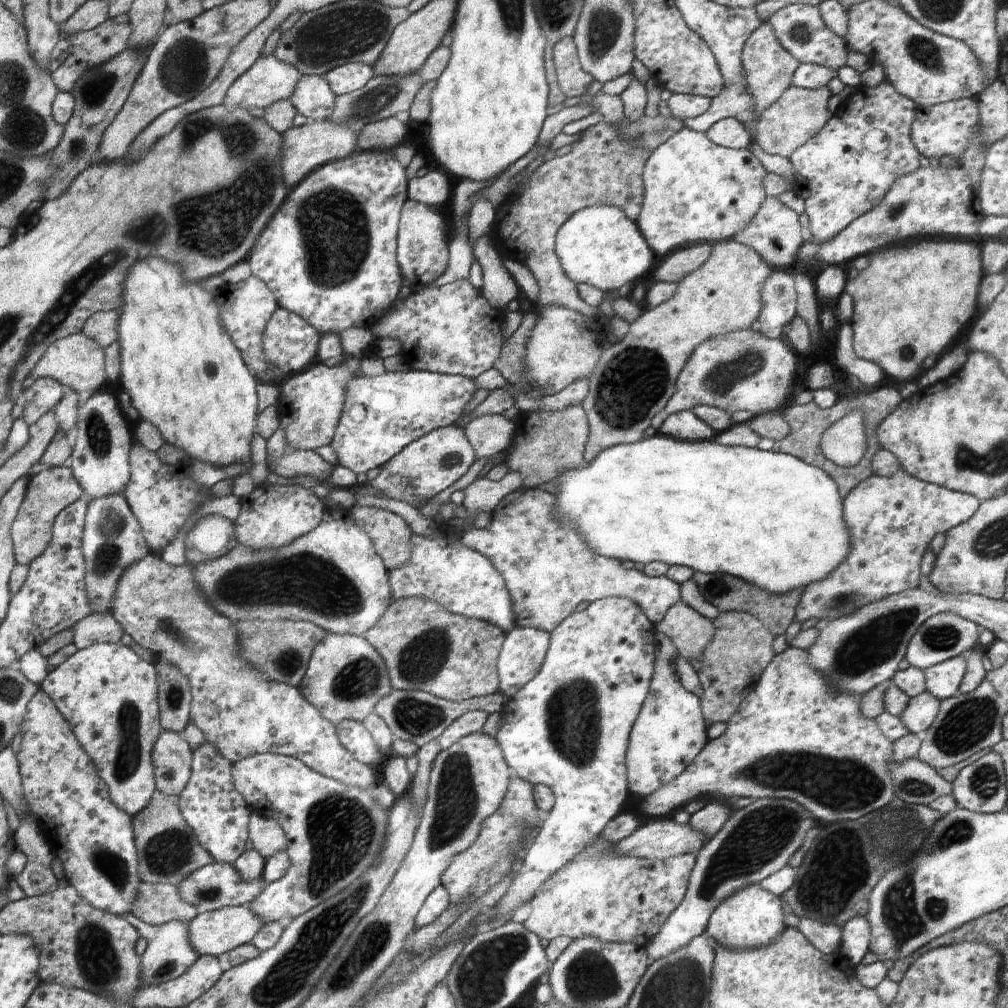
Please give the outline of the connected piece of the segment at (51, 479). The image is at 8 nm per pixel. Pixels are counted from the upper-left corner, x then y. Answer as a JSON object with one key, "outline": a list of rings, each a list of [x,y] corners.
{"outline":[[[46,467],[38,475],[29,477],[28,493],[17,518],[12,524],[13,548],[16,550],[17,565],[28,565],[37,559],[52,542],[53,524],[57,516],[69,504],[85,495],[80,482],[73,475],[72,467]]]}

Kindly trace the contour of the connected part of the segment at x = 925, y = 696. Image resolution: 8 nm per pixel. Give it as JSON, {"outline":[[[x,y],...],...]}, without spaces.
{"outline":[[[927,690],[918,696],[909,697],[906,708],[899,716],[910,733],[923,735],[934,722],[939,711],[940,699]]]}

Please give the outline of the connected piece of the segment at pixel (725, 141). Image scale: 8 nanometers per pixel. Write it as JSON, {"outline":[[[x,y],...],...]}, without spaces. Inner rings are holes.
{"outline":[[[726,117],[715,122],[709,129],[706,129],[705,135],[714,144],[731,149],[746,149],[753,142],[745,125],[734,117]]]}

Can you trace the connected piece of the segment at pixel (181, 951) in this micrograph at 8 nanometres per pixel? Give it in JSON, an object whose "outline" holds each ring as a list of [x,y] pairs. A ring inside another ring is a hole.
{"outline":[[[130,913],[123,914],[123,917],[137,928],[140,936],[146,938],[148,943],[145,952],[141,954],[141,982],[144,985],[157,987],[184,975],[199,957],[189,941],[189,923],[170,921],[163,925],[147,925]]]}

